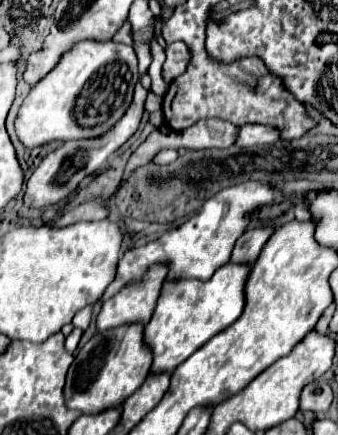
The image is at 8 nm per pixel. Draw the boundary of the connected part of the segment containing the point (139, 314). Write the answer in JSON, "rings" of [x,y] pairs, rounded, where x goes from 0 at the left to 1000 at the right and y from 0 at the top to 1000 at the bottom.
{"rings":[[[447,614],[447,623],[435,623],[435,641],[423,641],[411,660],[376,660],[376,669],[352,669],[352,678],[305,697],[281,738],[287,761],[317,761],[352,747],[393,743],[429,747],[453,724],[488,632],[494,614]]]}

